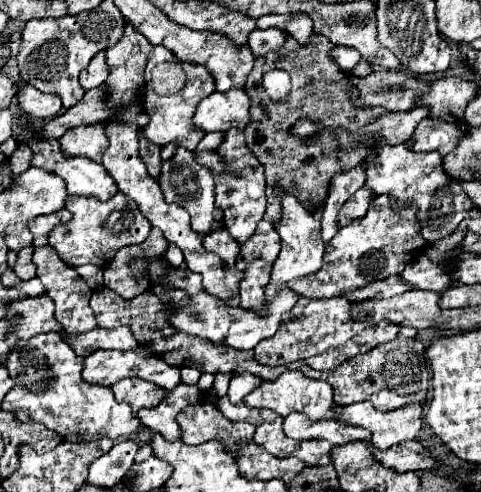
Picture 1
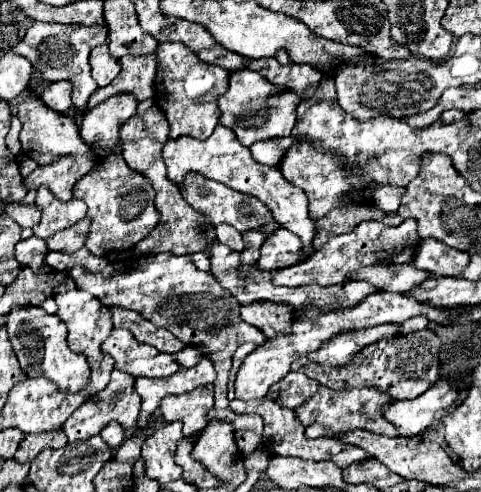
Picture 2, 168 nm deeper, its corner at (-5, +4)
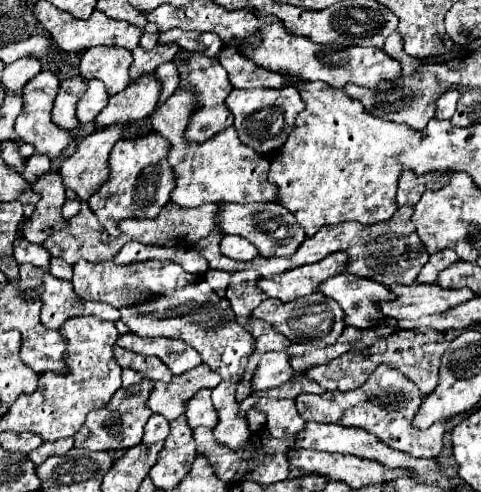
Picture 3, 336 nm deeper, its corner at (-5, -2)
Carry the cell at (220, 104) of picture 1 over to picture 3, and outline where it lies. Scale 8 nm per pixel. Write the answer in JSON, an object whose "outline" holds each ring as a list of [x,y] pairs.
{"outline":[[[293,86],[271,90],[271,88],[253,88],[253,90],[233,90],[227,96],[227,108],[235,114],[235,130],[243,138],[245,146],[259,150],[259,154],[271,154],[283,146],[289,132],[295,126],[297,114],[305,108],[299,92]]]}

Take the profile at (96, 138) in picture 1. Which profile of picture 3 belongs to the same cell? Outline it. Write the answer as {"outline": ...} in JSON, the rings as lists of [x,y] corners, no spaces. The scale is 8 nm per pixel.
{"outline":[[[155,72],[143,74],[141,78],[131,82],[127,90],[109,98],[109,104],[99,112],[95,124],[99,128],[107,128],[115,122],[125,124],[139,122],[155,110],[159,94],[161,94],[161,82],[157,80]]]}

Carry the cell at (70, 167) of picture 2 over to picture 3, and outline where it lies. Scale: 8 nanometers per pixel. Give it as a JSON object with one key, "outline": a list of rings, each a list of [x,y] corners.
{"outline":[[[113,124],[107,128],[99,128],[93,134],[89,134],[87,138],[83,138],[75,150],[73,156],[65,158],[63,166],[61,166],[61,176],[63,176],[63,184],[65,188],[73,188],[77,192],[77,196],[81,200],[89,200],[109,178],[109,154],[115,146],[115,142],[123,140],[127,126],[125,124]]]}

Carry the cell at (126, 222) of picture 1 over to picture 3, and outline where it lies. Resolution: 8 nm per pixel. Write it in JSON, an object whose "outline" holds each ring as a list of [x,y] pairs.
{"outline":[[[147,132],[139,138],[125,138],[115,144],[109,158],[111,178],[87,202],[103,226],[103,242],[111,242],[115,236],[119,236],[119,220],[155,218],[159,210],[169,202],[169,194],[175,188],[175,172],[167,160],[169,150],[171,144],[155,132]]]}

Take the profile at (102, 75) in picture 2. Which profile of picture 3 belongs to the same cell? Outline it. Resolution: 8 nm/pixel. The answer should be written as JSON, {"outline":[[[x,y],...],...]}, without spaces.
{"outline":[[[91,48],[87,52],[83,52],[81,56],[81,64],[79,64],[79,72],[83,78],[97,78],[105,84],[107,94],[119,94],[123,92],[129,84],[129,66],[133,62],[131,52],[127,50],[103,50],[99,48]]]}

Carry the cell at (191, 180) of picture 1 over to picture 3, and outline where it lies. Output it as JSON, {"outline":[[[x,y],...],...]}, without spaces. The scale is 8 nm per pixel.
{"outline":[[[259,202],[255,206],[251,204],[221,204],[221,214],[217,216],[219,226],[223,226],[225,234],[237,234],[247,238],[251,244],[257,246],[259,254],[265,258],[271,256],[281,256],[281,258],[291,258],[291,254],[295,254],[299,250],[299,246],[303,244],[303,240],[307,238],[305,230],[301,228],[301,224],[295,220],[295,216],[273,202]]]}

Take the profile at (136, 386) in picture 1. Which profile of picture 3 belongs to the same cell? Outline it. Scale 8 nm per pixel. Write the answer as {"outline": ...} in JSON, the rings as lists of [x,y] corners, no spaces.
{"outline":[[[199,364],[193,370],[173,376],[169,382],[155,382],[155,390],[147,400],[147,406],[163,414],[167,420],[175,420],[187,408],[187,402],[201,390],[213,390],[221,382],[221,376],[215,374],[207,364]]]}

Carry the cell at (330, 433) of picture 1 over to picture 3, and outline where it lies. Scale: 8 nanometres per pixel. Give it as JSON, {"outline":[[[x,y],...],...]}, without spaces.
{"outline":[[[379,364],[367,382],[349,392],[325,392],[325,394],[299,394],[295,398],[297,410],[307,422],[329,422],[339,426],[355,426],[375,434],[387,446],[407,452],[415,458],[437,458],[443,448],[443,434],[447,420],[435,422],[427,430],[419,430],[413,426],[413,418],[425,400],[425,394],[399,370],[389,364]]]}

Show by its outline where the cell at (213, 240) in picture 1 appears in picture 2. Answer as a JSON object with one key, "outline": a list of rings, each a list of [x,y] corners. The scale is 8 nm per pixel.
{"outline":[[[219,224],[219,226],[215,228],[215,234],[217,234],[219,240],[223,240],[223,244],[227,244],[231,250],[235,250],[235,252],[241,252],[241,250],[243,250],[241,234],[239,234],[235,228],[231,228],[231,226],[227,226],[227,224]]]}

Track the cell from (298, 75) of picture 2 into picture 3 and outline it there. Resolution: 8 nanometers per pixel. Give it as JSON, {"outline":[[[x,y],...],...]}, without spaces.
{"outline":[[[223,46],[219,52],[219,62],[229,72],[235,88],[283,88],[283,74],[259,68],[255,62],[243,58],[237,50],[231,50],[231,46]]]}

